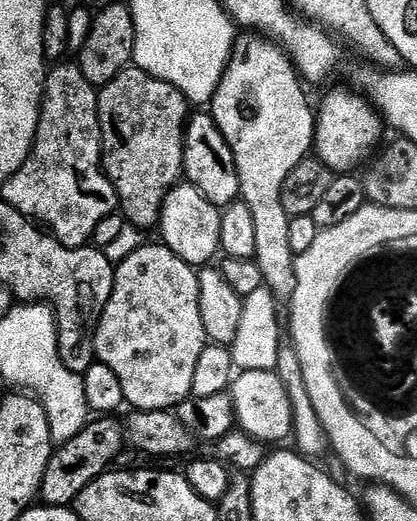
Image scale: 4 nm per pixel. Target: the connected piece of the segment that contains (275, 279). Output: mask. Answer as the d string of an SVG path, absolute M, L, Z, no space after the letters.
M241 39L235 45L224 77L211 98L210 115L234 154L242 202L254 214L255 264L261 268L264 283L273 297L290 298L295 288L297 253L291 240L292 220L282 210L282 186L290 170L305 159L306 152L300 149L299 130L288 128L284 132L284 124L299 122L296 112L307 110L308 96L287 52L267 39L255 39Z

